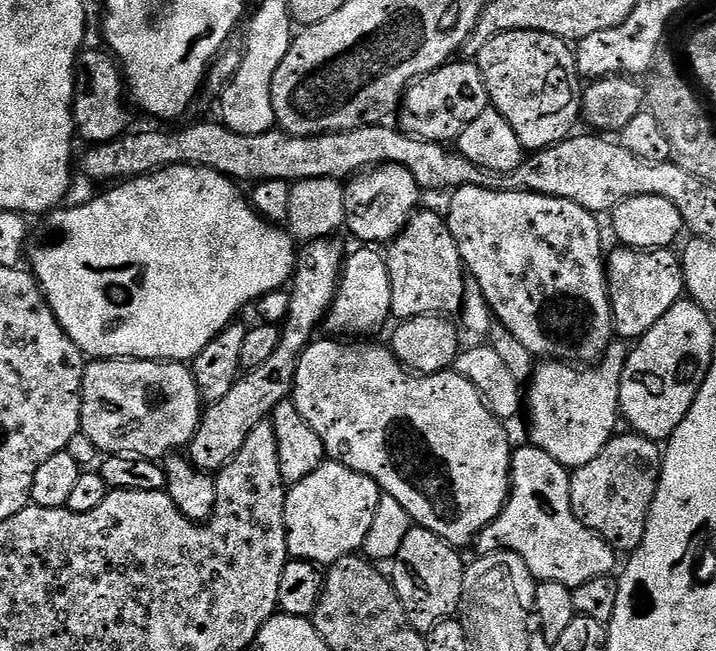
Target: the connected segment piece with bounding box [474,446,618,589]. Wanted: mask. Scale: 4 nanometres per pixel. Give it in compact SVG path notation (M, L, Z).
M535 446L528 448L517 447L512 454L512 490L504 509L480 531L474 541L475 551L480 554L489 552L509 551L518 554L526 562L537 581L549 580L562 582L567 588L582 586L582 582L590 582L590 578L610 576L617 571L616 559L618 553L611 548L597 532L591 532L572 512L570 502L570 482L572 481L569 469L558 463L545 450Z

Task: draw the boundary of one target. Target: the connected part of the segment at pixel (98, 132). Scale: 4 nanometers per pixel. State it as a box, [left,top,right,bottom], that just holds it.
[72,48,129,146]

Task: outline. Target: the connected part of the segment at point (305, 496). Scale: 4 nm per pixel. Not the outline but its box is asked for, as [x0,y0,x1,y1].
[284,462,381,566]

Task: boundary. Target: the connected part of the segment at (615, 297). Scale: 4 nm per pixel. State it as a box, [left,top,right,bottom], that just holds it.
[606,246,685,342]

